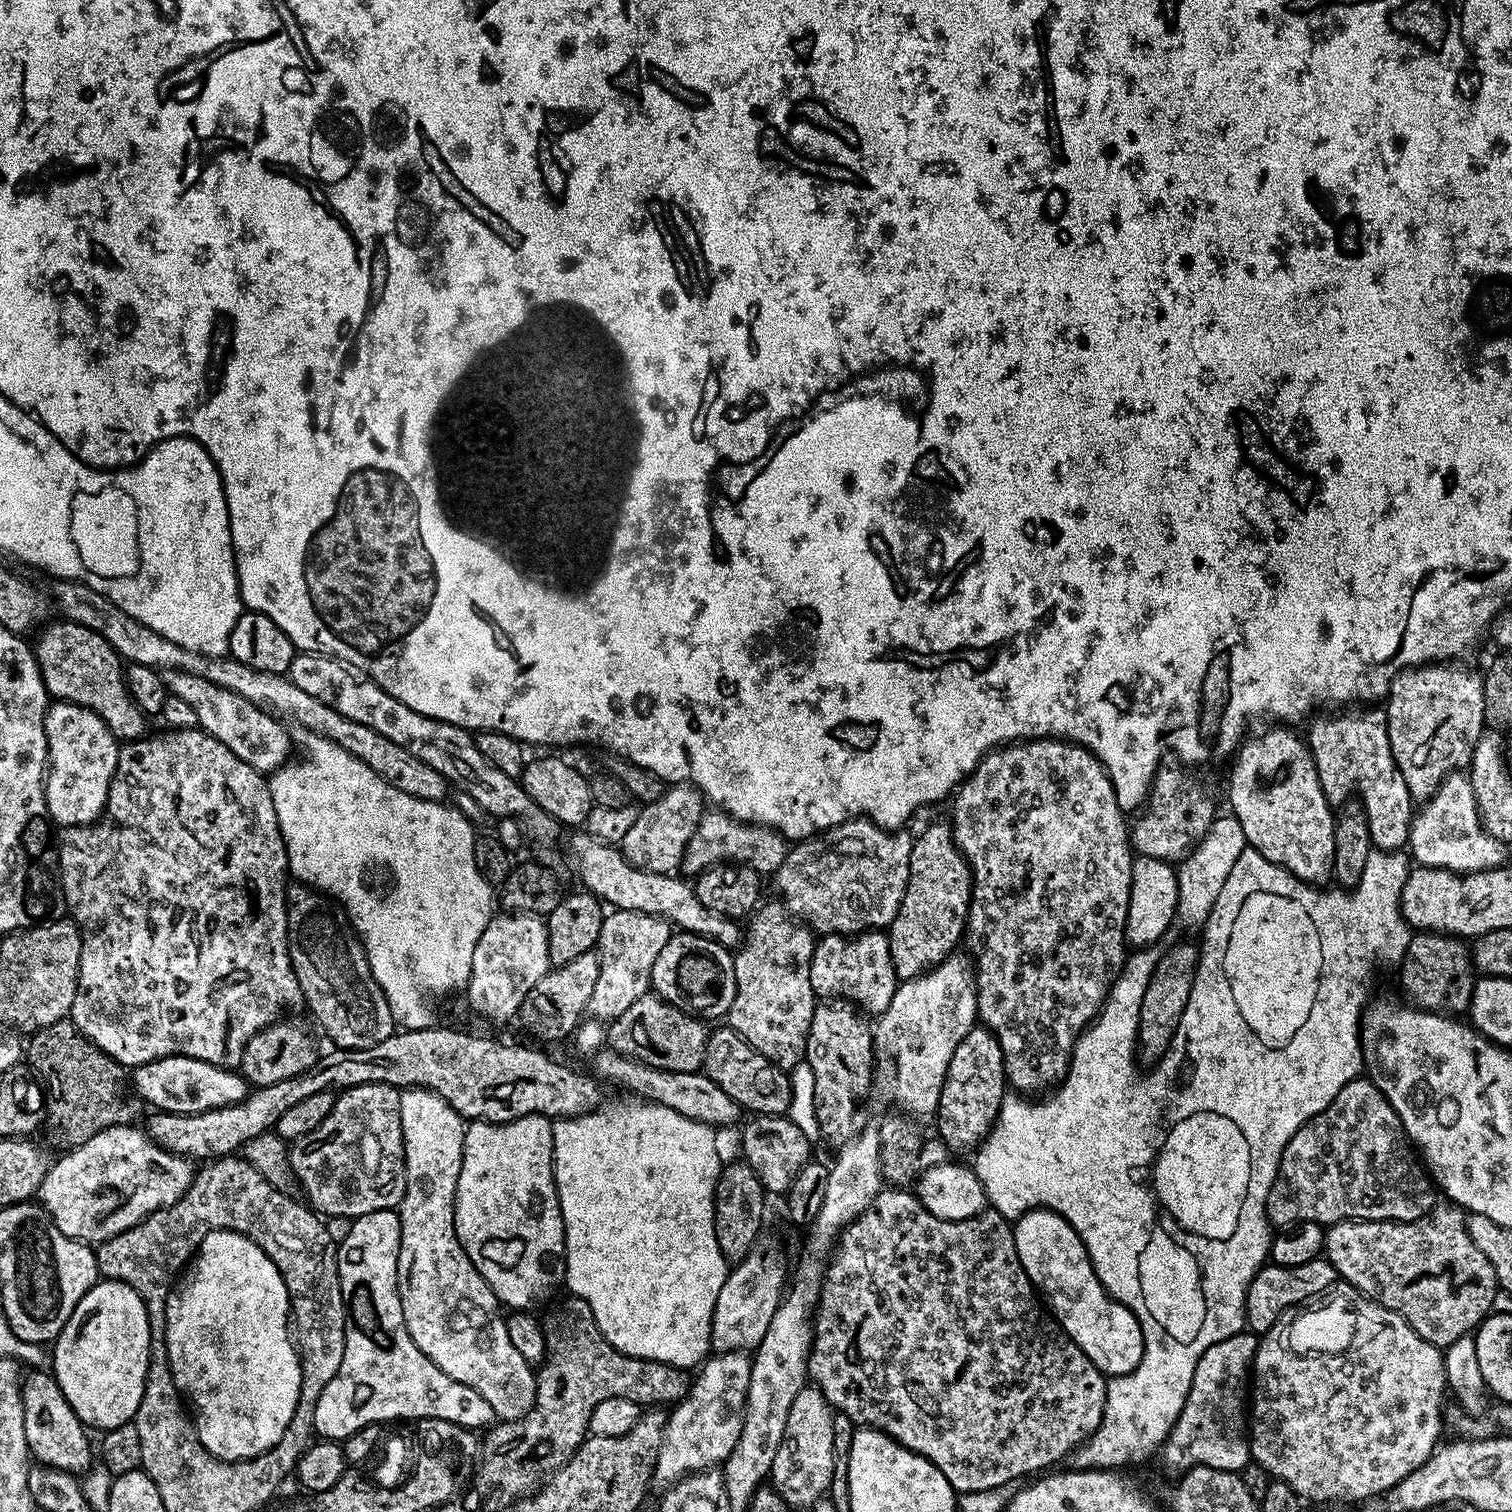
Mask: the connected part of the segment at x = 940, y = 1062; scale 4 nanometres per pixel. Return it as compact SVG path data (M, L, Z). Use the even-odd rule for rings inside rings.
M960 955L948 956L937 968L897 983L890 1006L886 1006L874 1024L875 1047L892 1056L896 1067L892 1092L900 1103L899 1111L912 1118L935 1117L950 1058L954 1058L958 1042L978 1024L974 968L967 955Z

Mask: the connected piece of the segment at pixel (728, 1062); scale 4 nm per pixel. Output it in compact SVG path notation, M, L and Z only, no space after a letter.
M721 1026L709 1031L702 1071L741 1109L753 1108L751 1111L756 1114L784 1116L792 1101L789 1073L754 1050L754 1046L746 1043L733 1028Z

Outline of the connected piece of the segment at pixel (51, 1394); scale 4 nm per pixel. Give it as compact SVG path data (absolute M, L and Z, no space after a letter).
M44 1370L32 1371L36 1372L29 1376L27 1373L22 1380L24 1425L31 1459L51 1468L60 1468L64 1472L83 1473L94 1460L94 1446L88 1442L89 1429L80 1421L78 1414L74 1414L70 1402L66 1402L56 1377Z

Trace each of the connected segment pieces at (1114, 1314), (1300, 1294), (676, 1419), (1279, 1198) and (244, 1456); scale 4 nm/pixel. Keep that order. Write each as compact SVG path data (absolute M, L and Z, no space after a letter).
M1034 1208L1015 1221L1012 1233L1018 1258L1030 1278L1032 1287L1043 1297L1056 1323L1084 1351L1086 1358L1090 1358L1090 1362L1094 1362L1097 1370L1108 1378L1125 1376L1135 1370L1138 1362L1142 1362L1144 1353L1142 1326L1130 1309L1118 1303L1104 1289L1098 1274L1094 1274L1094 1266L1090 1262L1082 1238L1070 1226L1070 1222L1066 1222L1057 1212L1047 1208Z
M1327 1258L1302 1262L1302 1266L1278 1266L1271 1262L1265 1263L1256 1271L1255 1278L1246 1290L1244 1323L1247 1331L1253 1334L1263 1334L1270 1331L1285 1312L1291 1312L1312 1302L1307 1302L1307 1300L1322 1295L1332 1283L1337 1283L1337 1280L1334 1266Z
M740 1350L709 1355L699 1365L698 1371L695 1373L697 1376L694 1376L691 1381L688 1395L667 1413L662 1446L656 1455L654 1469L654 1480L657 1485L660 1483L664 1484L663 1486L671 1486L677 1480L691 1476L693 1472L715 1469L728 1459L742 1434L744 1399L748 1397L751 1369L751 1359Z
M1357 1078L1346 1082L1346 1086L1342 1086L1342 1090L1338 1090L1334 1102L1330 1102L1330 1106L1326 1106L1326 1110L1310 1117L1290 1138L1290 1142L1284 1148L1284 1153L1280 1155L1280 1171L1276 1177L1276 1183L1273 1184L1268 1195L1266 1211L1268 1223L1272 1226L1287 1226L1296 1223L1297 1220L1315 1220L1317 1224L1331 1226L1340 1220L1395 1220L1397 1222L1421 1220L1426 1214L1431 1213L1437 1203L1438 1192L1434 1187L1434 1181L1428 1175L1425 1165L1418 1159L1408 1135L1404 1132L1398 1114L1392 1109L1390 1102L1382 1094L1382 1090L1378 1090L1378 1086L1373 1080Z
M219 1228L218 1231L206 1234L206 1238L202 1238L186 1271L179 1277L172 1291L168 1293L162 1343L168 1352L168 1365L172 1371L175 1391L185 1392L192 1399L192 1404L196 1407L196 1416L194 1415L196 1438L202 1442L202 1446L211 1456L216 1456L219 1460L249 1460L270 1450L280 1441L282 1434L286 1434L286 1426L290 1426L290 1418L294 1418L294 1410L300 1401L300 1387L302 1386L300 1353L294 1343L293 1333L290 1331L290 1305L282 1274L278 1266L274 1266L274 1262L249 1236Z

